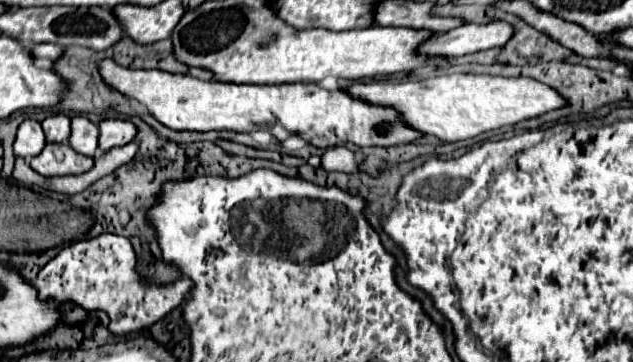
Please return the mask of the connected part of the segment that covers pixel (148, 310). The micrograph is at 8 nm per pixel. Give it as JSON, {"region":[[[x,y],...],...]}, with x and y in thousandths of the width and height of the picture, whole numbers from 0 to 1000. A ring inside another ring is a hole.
{"region":[[[163,644],[156,655],[147,660],[134,660],[134,666],[122,666],[103,688],[96,688],[58,760],[55,771],[55,793],[62,809],[62,826],[87,826],[87,837],[118,837],[125,848],[131,848],[134,859],[166,859],[175,881],[175,920],[182,925],[194,925],[194,920],[207,920],[213,909],[226,909],[232,898],[248,892],[254,876],[261,876],[264,865],[270,865],[276,848],[283,848],[295,815],[305,798],[305,776],[299,765],[286,765],[273,782],[264,787],[235,787],[223,771],[223,760],[216,754],[216,704],[213,688],[207,677],[207,666],[201,655],[188,655],[188,649],[175,649],[175,644]]]}

